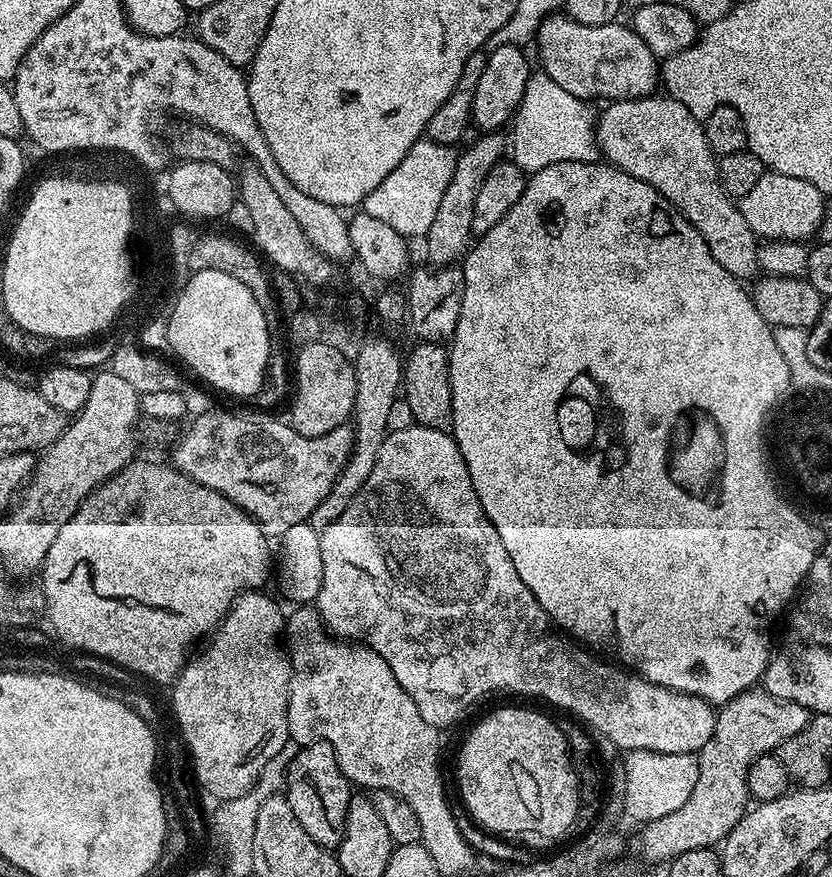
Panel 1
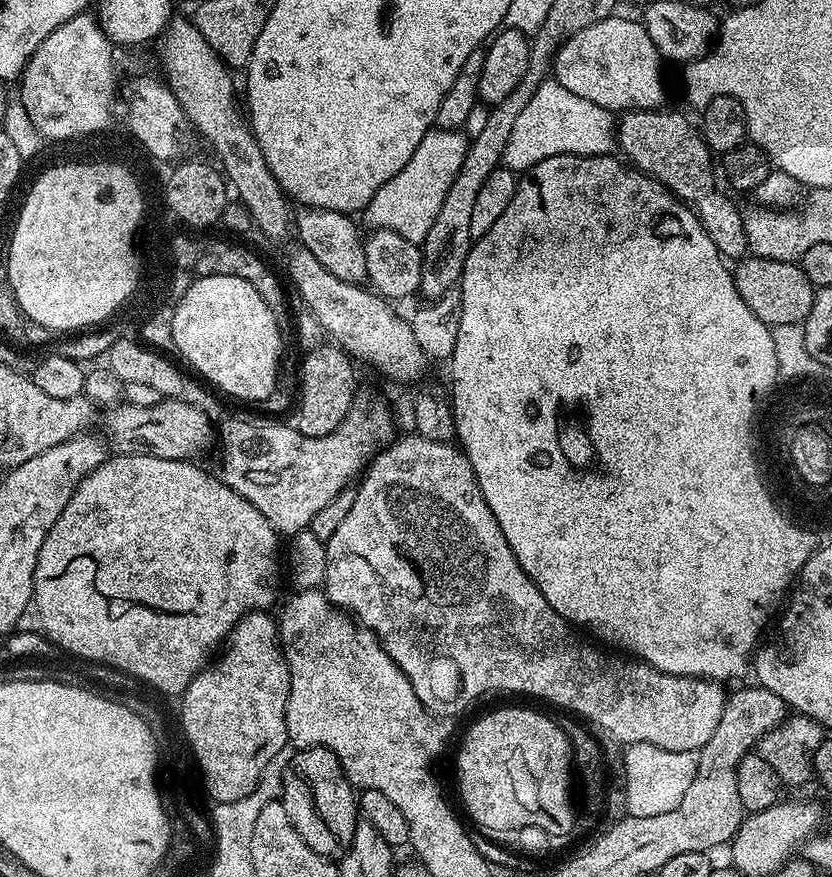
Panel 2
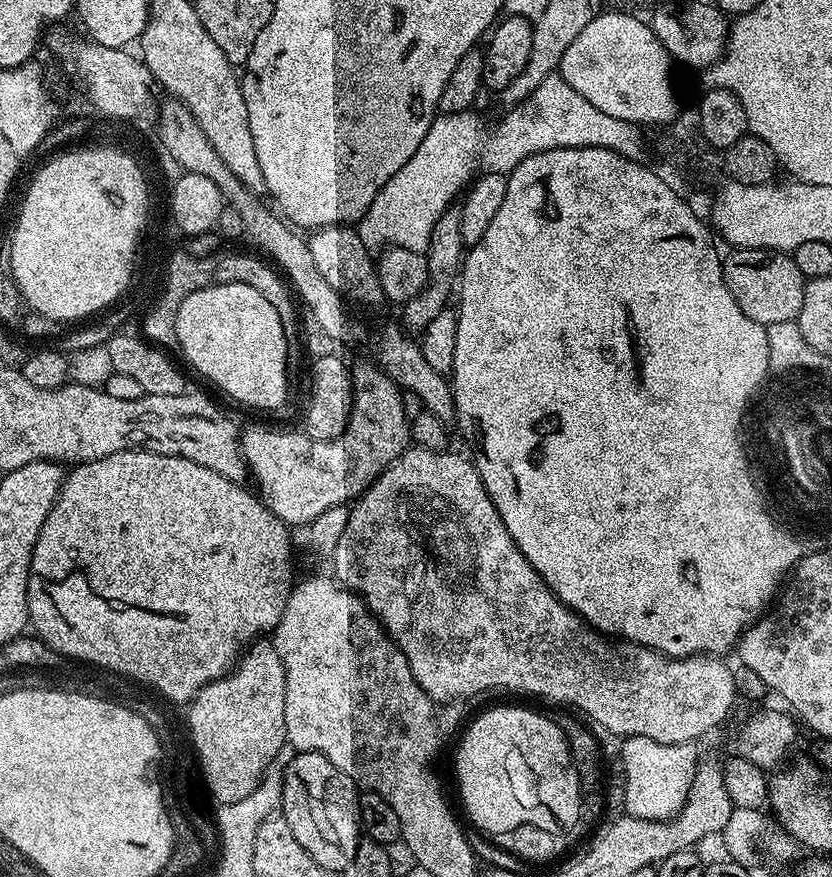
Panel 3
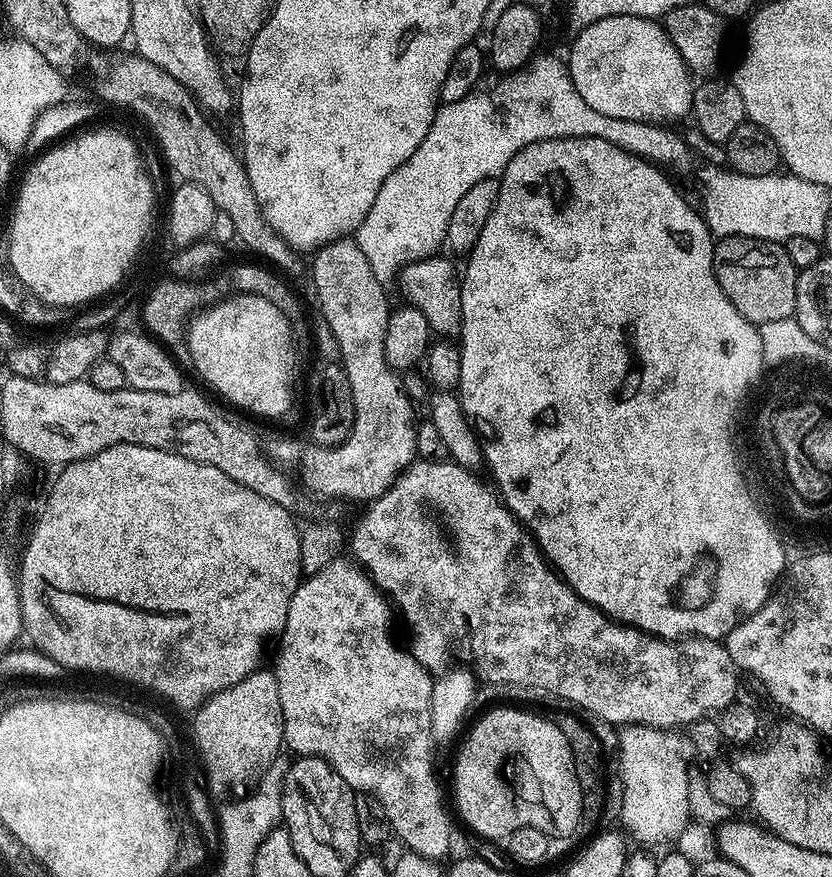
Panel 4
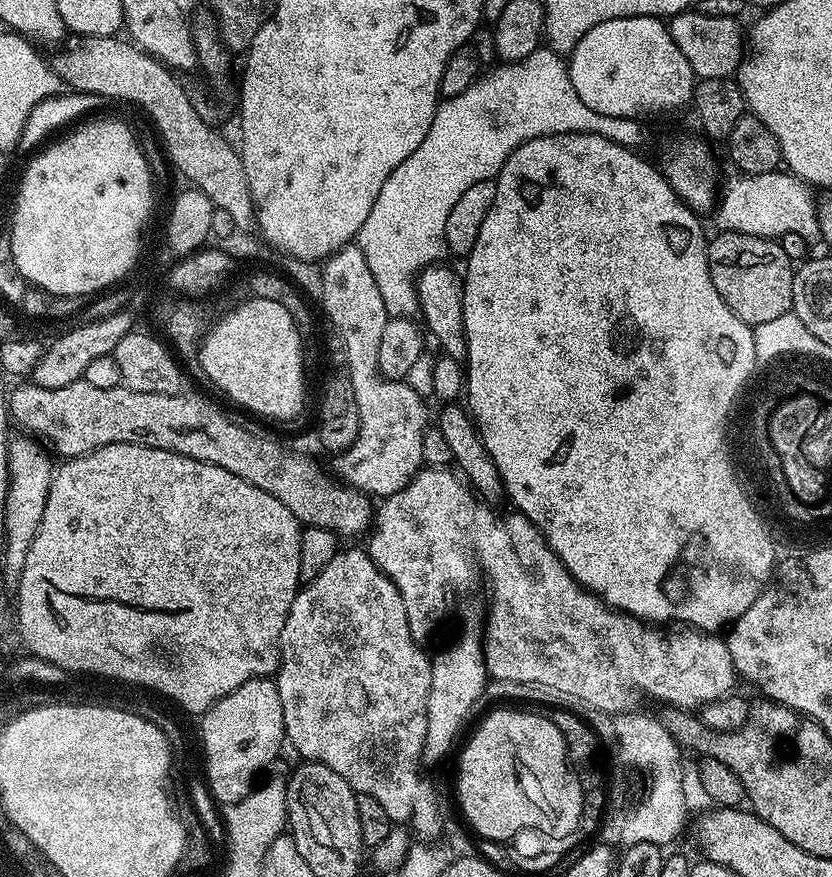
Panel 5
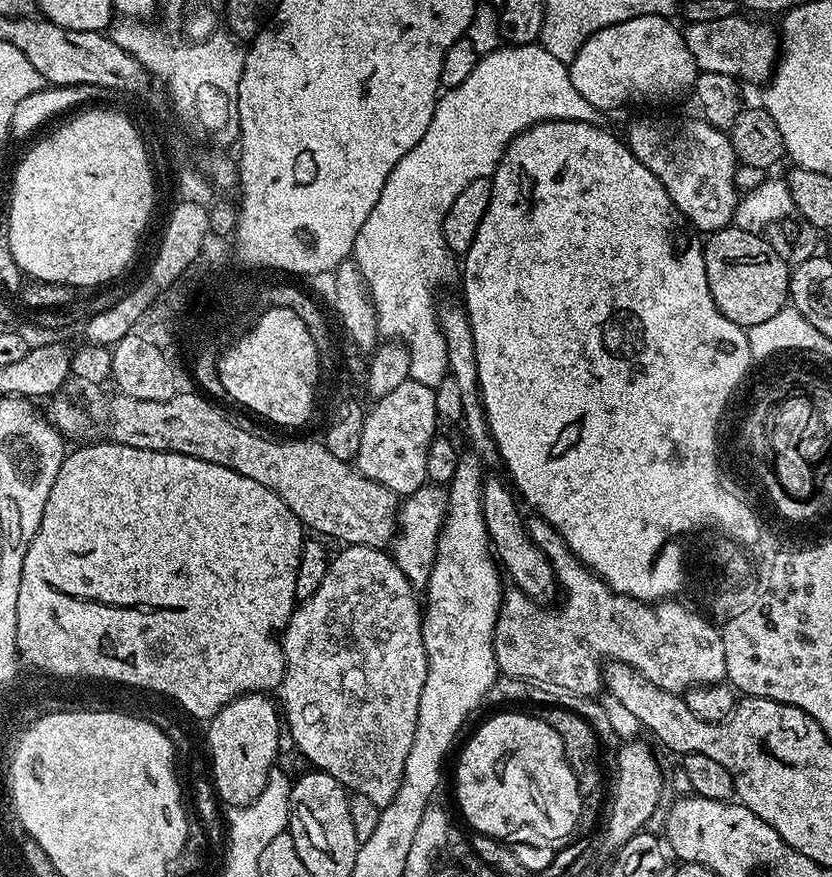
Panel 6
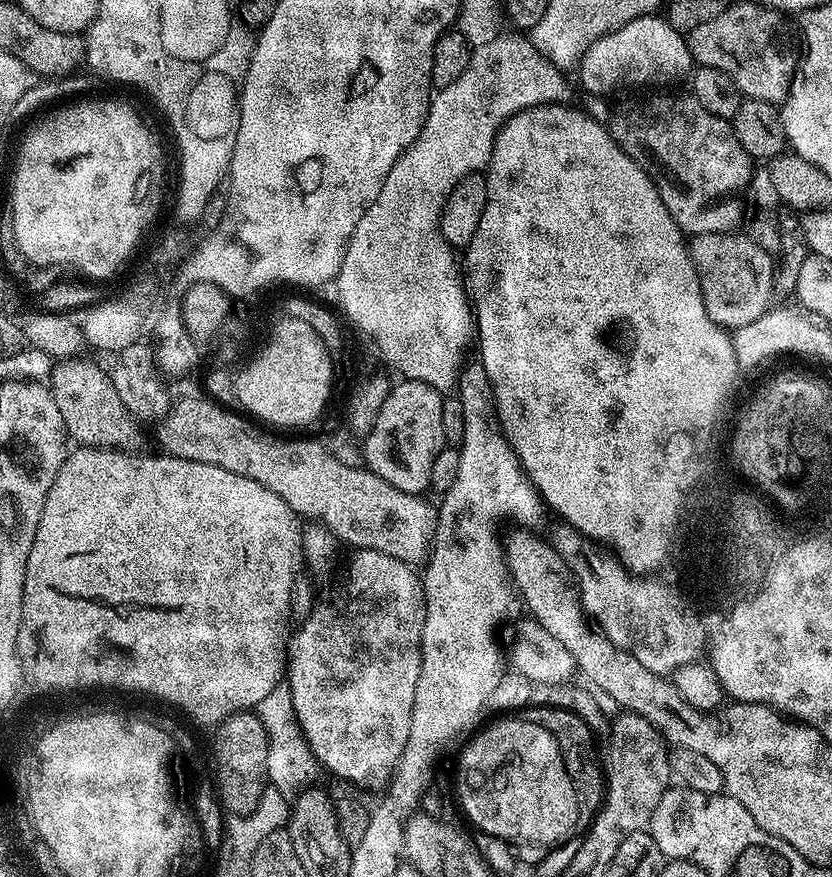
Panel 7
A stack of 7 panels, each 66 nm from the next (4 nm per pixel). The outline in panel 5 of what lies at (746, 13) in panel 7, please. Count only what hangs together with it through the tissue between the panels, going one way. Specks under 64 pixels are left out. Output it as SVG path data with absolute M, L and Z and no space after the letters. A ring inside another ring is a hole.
M695 10L679 12L667 21L674 46L682 50L686 62L700 80L722 80L731 77L746 55L746 36L740 33L741 21L734 16L711 16Z

